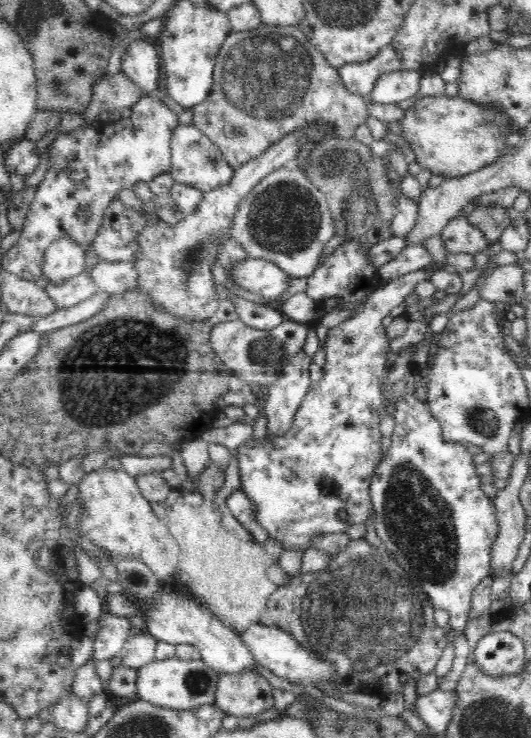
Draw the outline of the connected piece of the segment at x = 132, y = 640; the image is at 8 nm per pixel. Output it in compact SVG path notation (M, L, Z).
M148 632L131 635L124 642L120 651L122 664L128 668L138 669L155 660L157 638Z

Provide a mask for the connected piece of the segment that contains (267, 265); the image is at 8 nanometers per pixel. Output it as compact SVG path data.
M252 259L240 260L230 268L235 286L241 286L251 293L260 294L271 304L278 305L278 298L286 292L291 276L267 260Z

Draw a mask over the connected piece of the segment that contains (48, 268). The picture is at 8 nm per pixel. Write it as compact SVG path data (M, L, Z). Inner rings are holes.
M70 237L55 240L47 247L40 278L52 282L65 281L84 271L86 249L81 247Z

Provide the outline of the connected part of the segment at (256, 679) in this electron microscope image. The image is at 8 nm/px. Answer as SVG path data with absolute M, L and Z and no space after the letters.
M256 670L219 674L215 704L224 714L250 717L274 707L274 688Z

